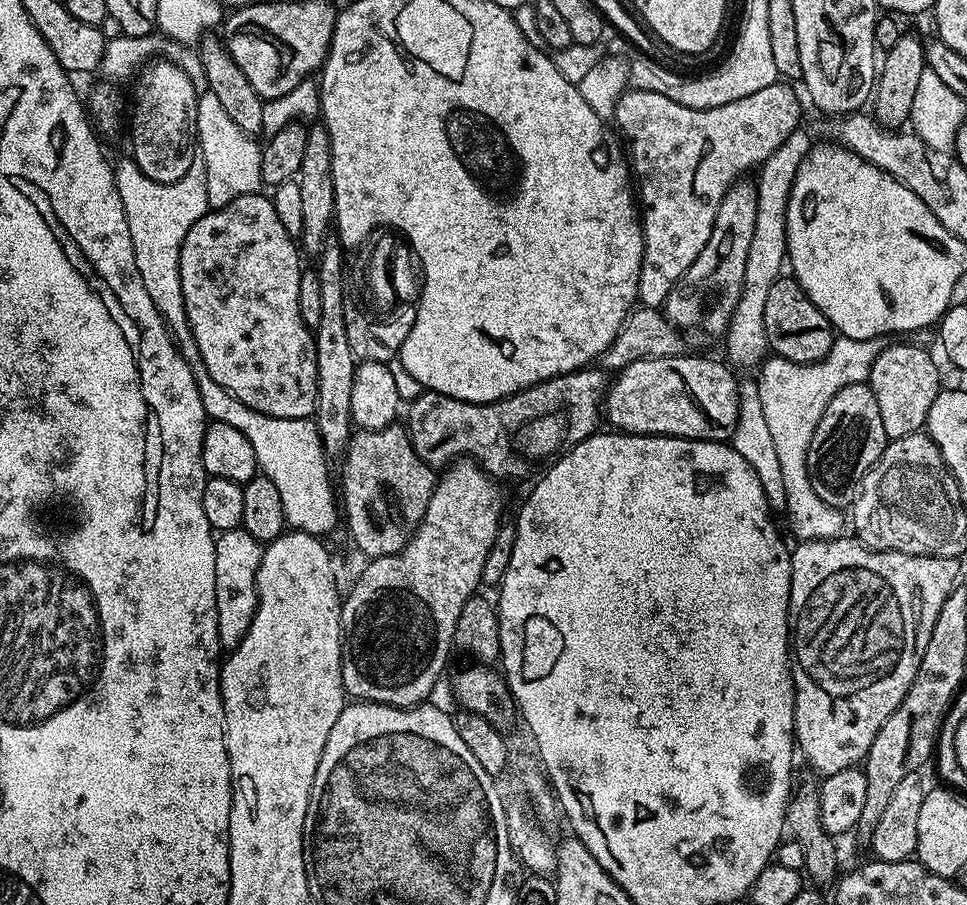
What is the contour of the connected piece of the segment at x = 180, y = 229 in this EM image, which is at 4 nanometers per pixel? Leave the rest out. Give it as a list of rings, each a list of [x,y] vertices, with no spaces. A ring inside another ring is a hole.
[[[197,150],[190,170],[186,170],[184,177],[173,184],[159,184],[146,178],[146,174],[142,174],[136,161],[131,158],[115,161],[114,171],[118,194],[122,198],[122,206],[130,226],[130,238],[142,286],[146,286],[150,302],[154,302],[154,306],[160,311],[160,317],[168,325],[169,333],[174,337],[184,359],[192,366],[199,365],[198,346],[192,337],[182,298],[180,247],[190,226],[194,226],[194,222],[198,222],[198,218],[202,218],[210,210],[203,156]]]

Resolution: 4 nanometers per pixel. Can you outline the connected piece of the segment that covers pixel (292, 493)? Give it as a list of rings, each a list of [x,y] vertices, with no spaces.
[[[200,370],[195,373],[196,385],[200,388],[200,397],[204,407],[204,415],[209,421],[217,420],[226,422],[226,426],[234,426],[234,430],[246,434],[250,446],[254,446],[254,458],[259,471],[274,482],[274,486],[281,495],[285,523],[295,531],[310,533],[312,536],[323,537],[333,530],[337,520],[340,520],[340,508],[338,498],[334,496],[332,482],[328,474],[327,453],[324,451],[324,444],[320,441],[320,435],[316,430],[315,419],[295,420],[294,418],[274,418],[261,412],[250,410],[234,394],[230,394],[214,378],[210,378],[207,372]]]

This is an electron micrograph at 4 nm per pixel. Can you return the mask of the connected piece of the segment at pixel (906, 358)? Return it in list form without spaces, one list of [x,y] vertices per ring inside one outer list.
[[[916,344],[881,347],[878,358],[874,358],[874,366],[870,370],[867,383],[878,402],[878,411],[882,413],[882,430],[886,430],[889,440],[897,440],[906,434],[921,431],[928,423],[934,398],[942,391],[935,358]]]

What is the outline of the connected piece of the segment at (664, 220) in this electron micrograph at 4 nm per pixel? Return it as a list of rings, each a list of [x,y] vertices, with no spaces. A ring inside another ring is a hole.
[[[777,82],[738,98],[738,102],[713,108],[682,106],[666,94],[637,88],[621,94],[614,124],[618,132],[620,127],[638,189],[640,227],[644,230],[638,300],[643,307],[663,309],[672,287],[702,254],[726,190],[751,168],[759,169],[791,132],[801,127],[800,100],[792,88],[791,83]]]

